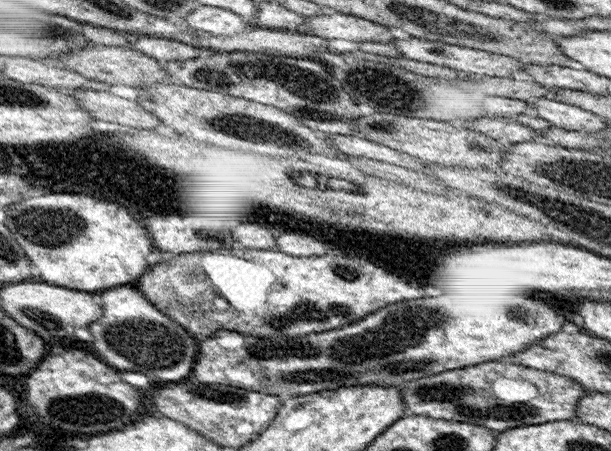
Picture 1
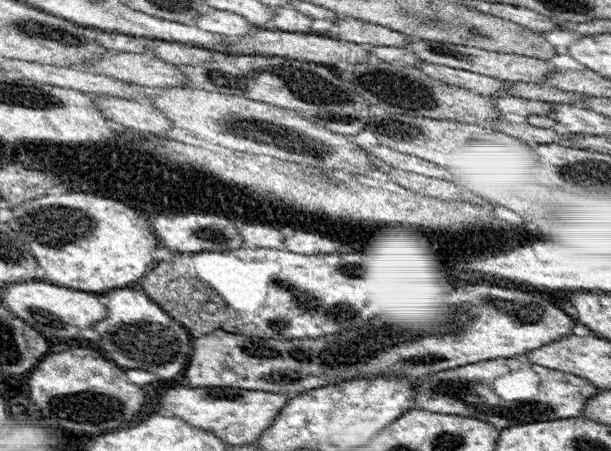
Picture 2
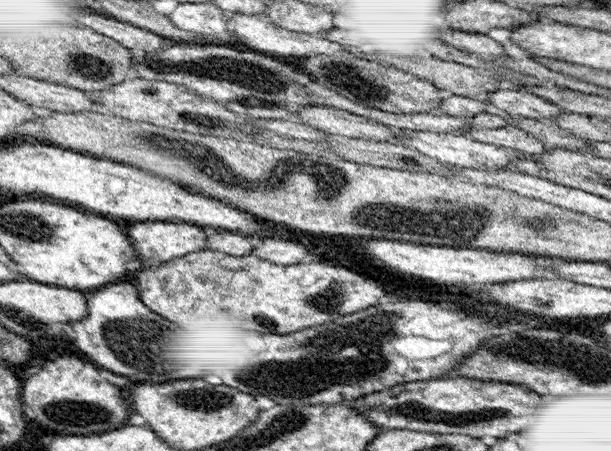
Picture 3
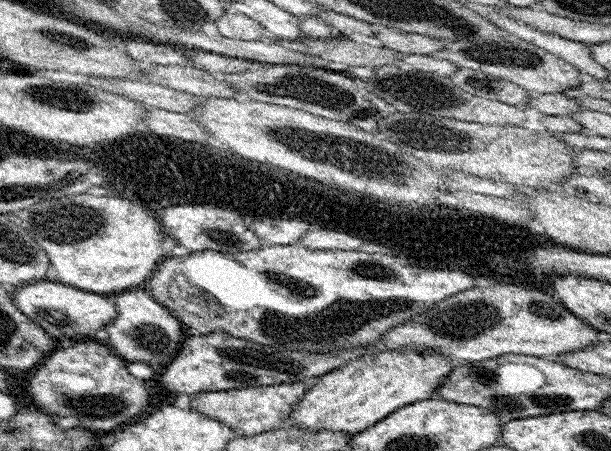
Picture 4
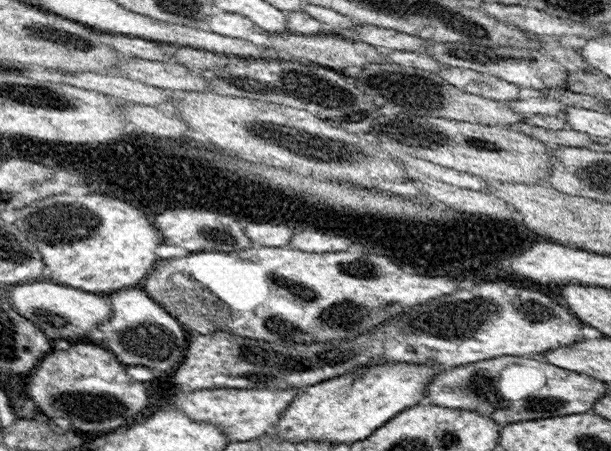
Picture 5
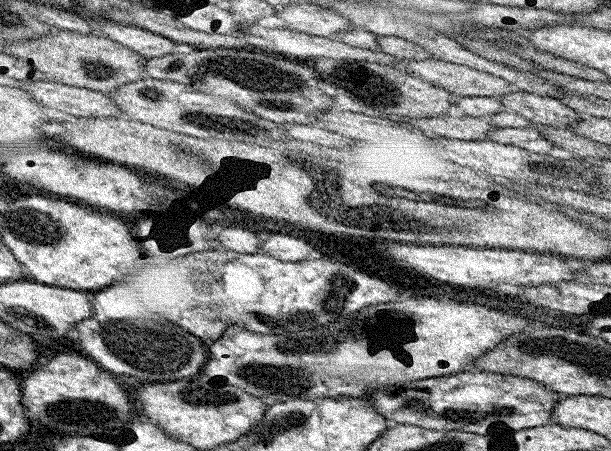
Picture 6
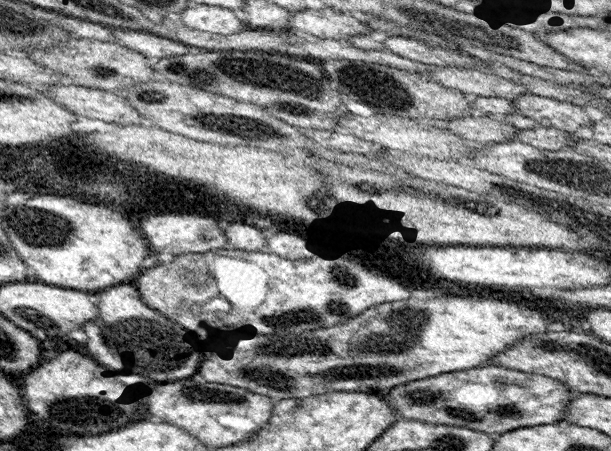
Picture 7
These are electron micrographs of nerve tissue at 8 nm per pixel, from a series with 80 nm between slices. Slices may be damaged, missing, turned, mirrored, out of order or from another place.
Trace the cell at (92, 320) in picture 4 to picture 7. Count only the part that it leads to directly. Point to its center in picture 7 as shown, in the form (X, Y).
(65, 307)

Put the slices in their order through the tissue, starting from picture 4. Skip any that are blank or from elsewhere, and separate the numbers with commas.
4, 5, 2, 1, 7, 6, 3

